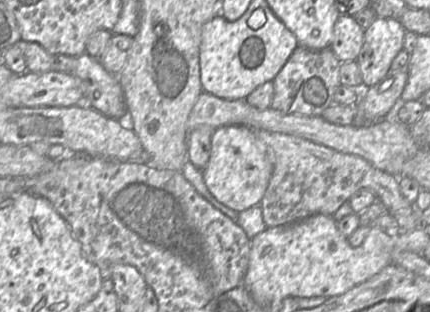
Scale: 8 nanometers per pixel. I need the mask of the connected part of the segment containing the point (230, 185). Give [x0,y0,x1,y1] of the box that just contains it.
[202,125,272,212]

